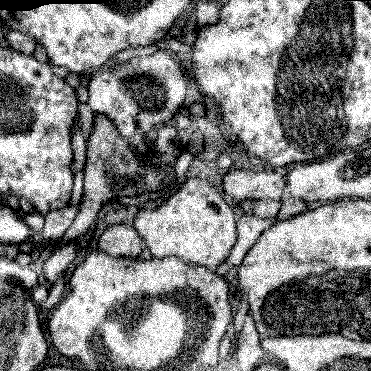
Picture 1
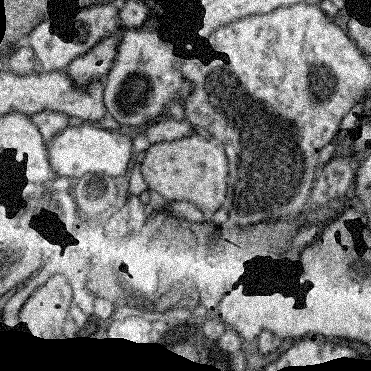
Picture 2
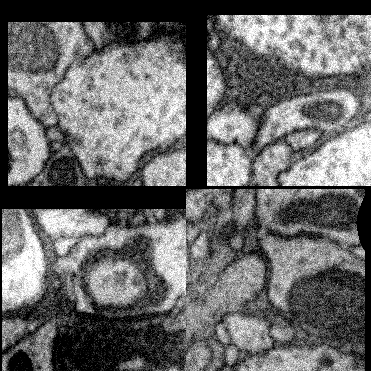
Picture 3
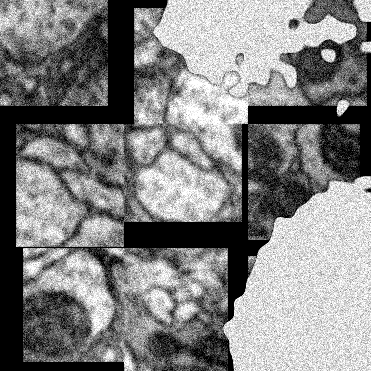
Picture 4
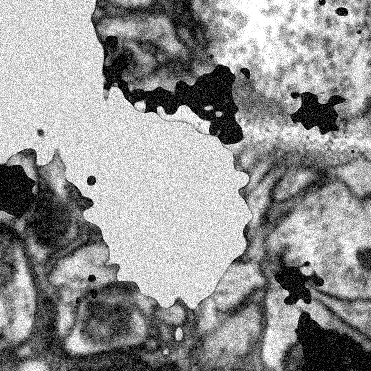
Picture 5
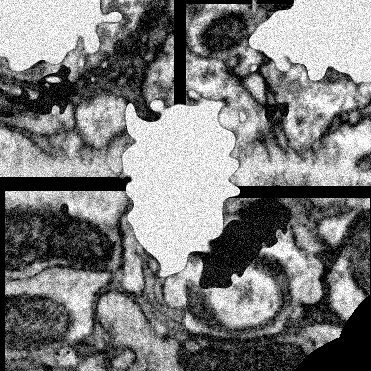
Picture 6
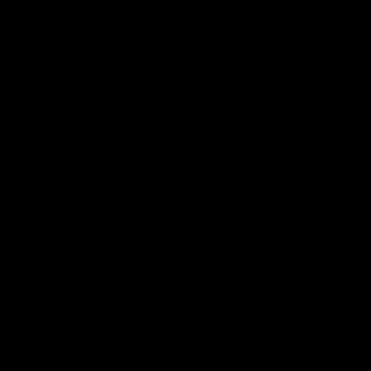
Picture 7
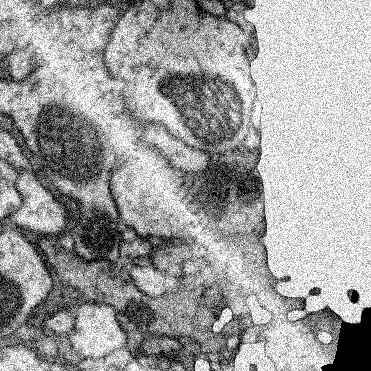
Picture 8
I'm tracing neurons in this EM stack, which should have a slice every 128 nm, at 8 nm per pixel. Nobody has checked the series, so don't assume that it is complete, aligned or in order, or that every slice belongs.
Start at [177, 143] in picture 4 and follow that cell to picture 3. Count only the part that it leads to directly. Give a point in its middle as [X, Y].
[231, 123]

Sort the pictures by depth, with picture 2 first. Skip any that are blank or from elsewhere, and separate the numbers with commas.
2, 8, 4, 5, 3, 6, 1

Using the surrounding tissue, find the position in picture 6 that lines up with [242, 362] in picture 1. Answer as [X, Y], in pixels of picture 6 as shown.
[144, 304]

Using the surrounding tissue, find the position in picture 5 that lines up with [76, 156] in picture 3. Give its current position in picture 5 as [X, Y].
[58, 198]

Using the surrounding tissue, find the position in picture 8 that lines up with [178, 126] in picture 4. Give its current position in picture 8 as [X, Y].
[131, 112]

